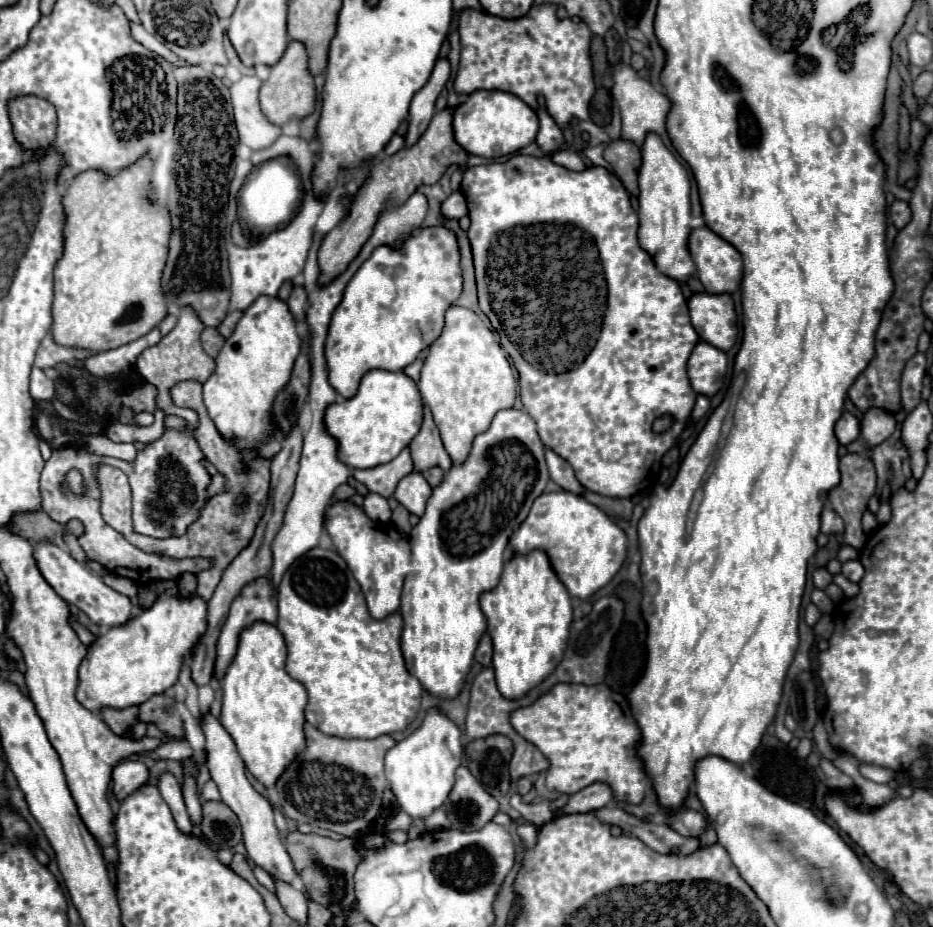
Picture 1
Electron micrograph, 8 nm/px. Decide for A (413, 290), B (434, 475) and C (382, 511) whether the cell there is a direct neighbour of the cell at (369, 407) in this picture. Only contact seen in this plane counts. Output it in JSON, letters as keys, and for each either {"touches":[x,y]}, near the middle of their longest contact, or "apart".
{"A":{"touches":[367,372]},"B":"apart","C":"apart"}

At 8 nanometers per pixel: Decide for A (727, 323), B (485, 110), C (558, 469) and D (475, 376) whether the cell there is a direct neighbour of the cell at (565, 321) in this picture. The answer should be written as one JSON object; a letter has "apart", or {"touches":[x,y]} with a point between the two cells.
{"A":{"touches":[690,320]},"B":{"touches":[538,127]},"C":{"touches":[568,464]},"D":{"touches":[501,346]}}

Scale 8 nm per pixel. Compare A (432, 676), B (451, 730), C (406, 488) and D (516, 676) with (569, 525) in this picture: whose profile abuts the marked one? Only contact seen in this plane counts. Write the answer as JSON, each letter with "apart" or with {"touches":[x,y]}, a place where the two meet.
{"A":{"touches":[520,524]},"B":"apart","C":"apart","D":{"touches":[550,566]}}

